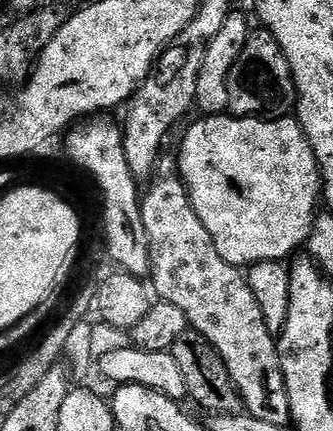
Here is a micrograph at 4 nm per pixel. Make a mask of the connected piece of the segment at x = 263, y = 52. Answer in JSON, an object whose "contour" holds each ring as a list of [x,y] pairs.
{"contour":[[[256,28],[249,33],[246,48],[242,48],[238,60],[234,60],[234,68],[230,68],[226,93],[229,96],[227,113],[234,118],[275,120],[293,113],[296,85],[290,72],[290,60],[286,60],[286,52],[282,52],[269,30]]]}

